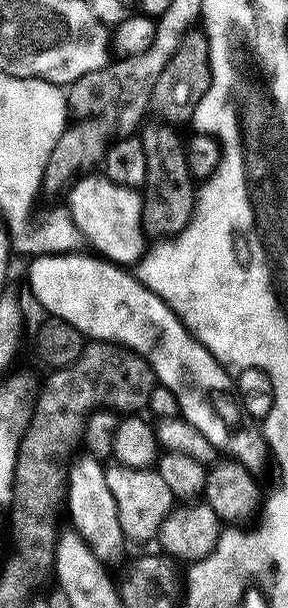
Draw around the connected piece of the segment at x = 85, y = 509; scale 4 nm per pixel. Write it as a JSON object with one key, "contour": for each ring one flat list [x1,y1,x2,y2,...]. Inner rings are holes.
{"contour":[[91,456,83,457,77,457,68,468,66,514,72,517,71,529,80,535,92,555,100,562,110,564,123,552,126,539,122,524,118,524,118,508,114,508,114,496,110,496,110,487,106,484,105,463]]}

